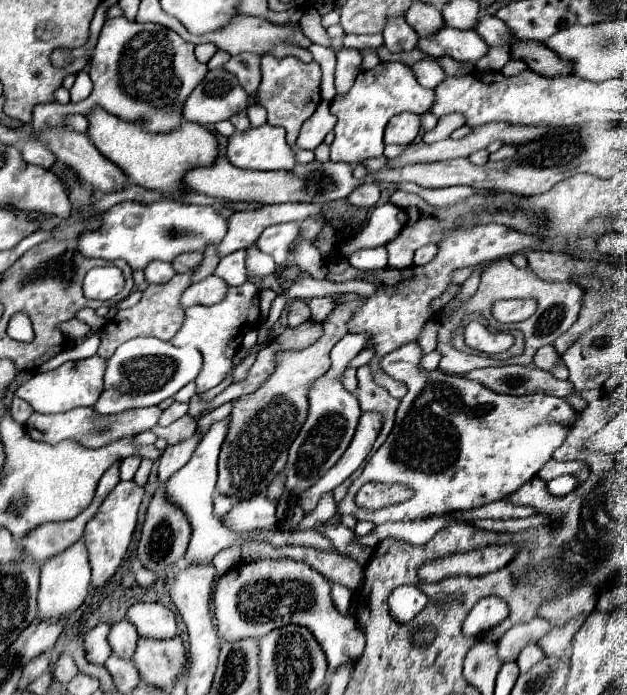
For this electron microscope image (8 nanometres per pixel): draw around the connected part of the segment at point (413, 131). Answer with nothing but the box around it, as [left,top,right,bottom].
[384,112,420,146]

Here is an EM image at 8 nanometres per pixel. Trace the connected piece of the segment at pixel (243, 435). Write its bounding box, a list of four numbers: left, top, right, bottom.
[216,302,360,494]

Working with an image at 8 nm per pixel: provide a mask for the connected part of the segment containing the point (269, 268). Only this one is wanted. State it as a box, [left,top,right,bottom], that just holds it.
[246,244,276,276]

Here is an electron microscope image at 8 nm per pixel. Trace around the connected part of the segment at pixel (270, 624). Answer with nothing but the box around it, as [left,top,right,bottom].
[214,560,366,672]

